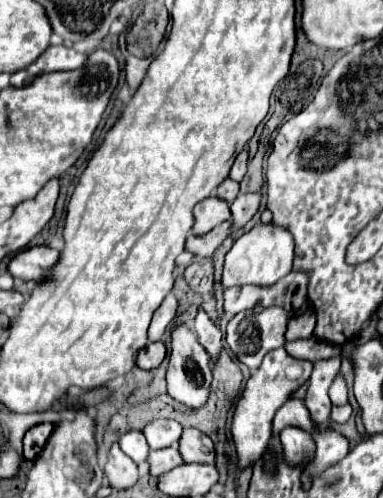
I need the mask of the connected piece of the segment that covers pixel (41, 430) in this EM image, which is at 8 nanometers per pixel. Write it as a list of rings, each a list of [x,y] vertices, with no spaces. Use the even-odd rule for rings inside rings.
[[[39,423],[31,427],[25,437],[23,437],[23,447],[25,447],[25,459],[35,459],[41,449],[45,447],[49,435],[53,431],[53,423]]]

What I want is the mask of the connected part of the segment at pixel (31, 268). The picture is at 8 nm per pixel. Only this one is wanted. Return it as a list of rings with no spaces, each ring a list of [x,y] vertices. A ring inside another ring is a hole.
[[[31,247],[21,253],[9,263],[9,273],[23,281],[47,281],[51,275],[53,265],[59,263],[59,251],[51,247]]]

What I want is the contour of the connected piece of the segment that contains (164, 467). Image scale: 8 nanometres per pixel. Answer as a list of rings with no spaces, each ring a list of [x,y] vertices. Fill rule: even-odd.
[[[171,447],[159,449],[159,451],[151,451],[151,455],[149,455],[151,477],[155,477],[155,479],[161,477],[163,473],[167,473],[167,471],[183,465],[183,463],[185,463],[185,461],[183,461],[181,453],[179,453],[177,449],[171,449]]]

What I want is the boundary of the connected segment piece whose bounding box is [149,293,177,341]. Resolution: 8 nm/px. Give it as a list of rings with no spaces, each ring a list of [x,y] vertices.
[[[169,293],[153,315],[153,321],[151,321],[151,327],[149,327],[149,341],[159,341],[163,337],[165,329],[175,319],[175,315],[177,315],[177,299],[175,299],[173,293]]]

